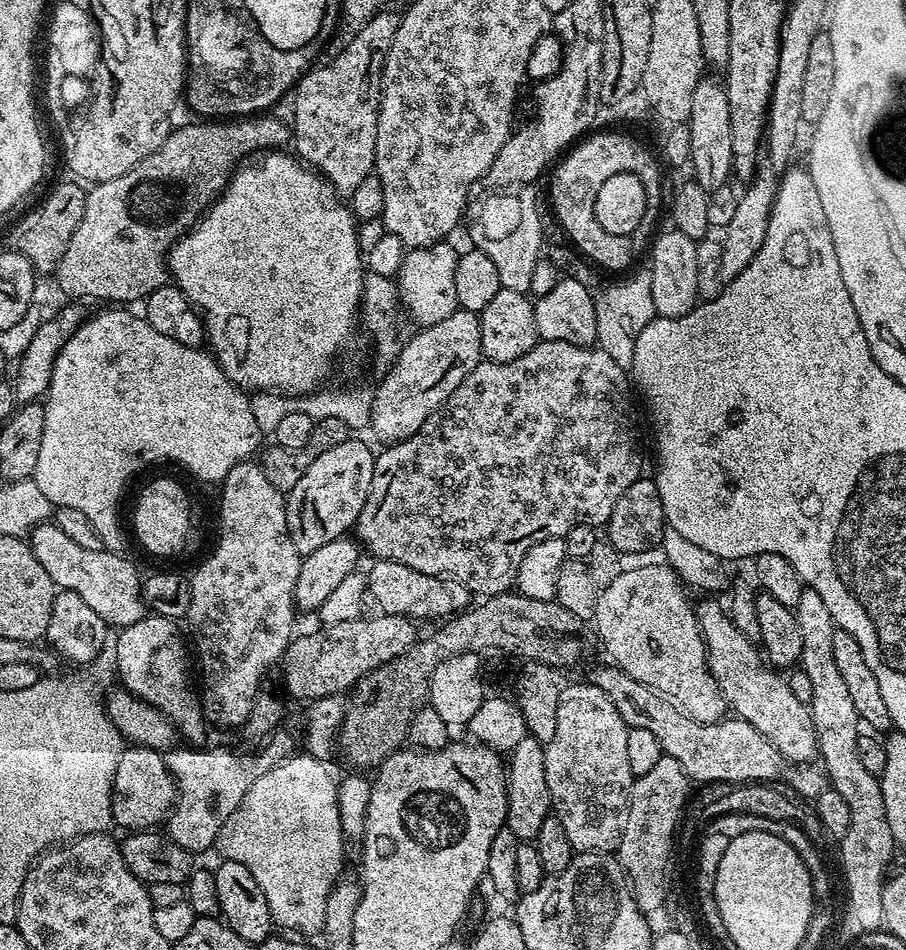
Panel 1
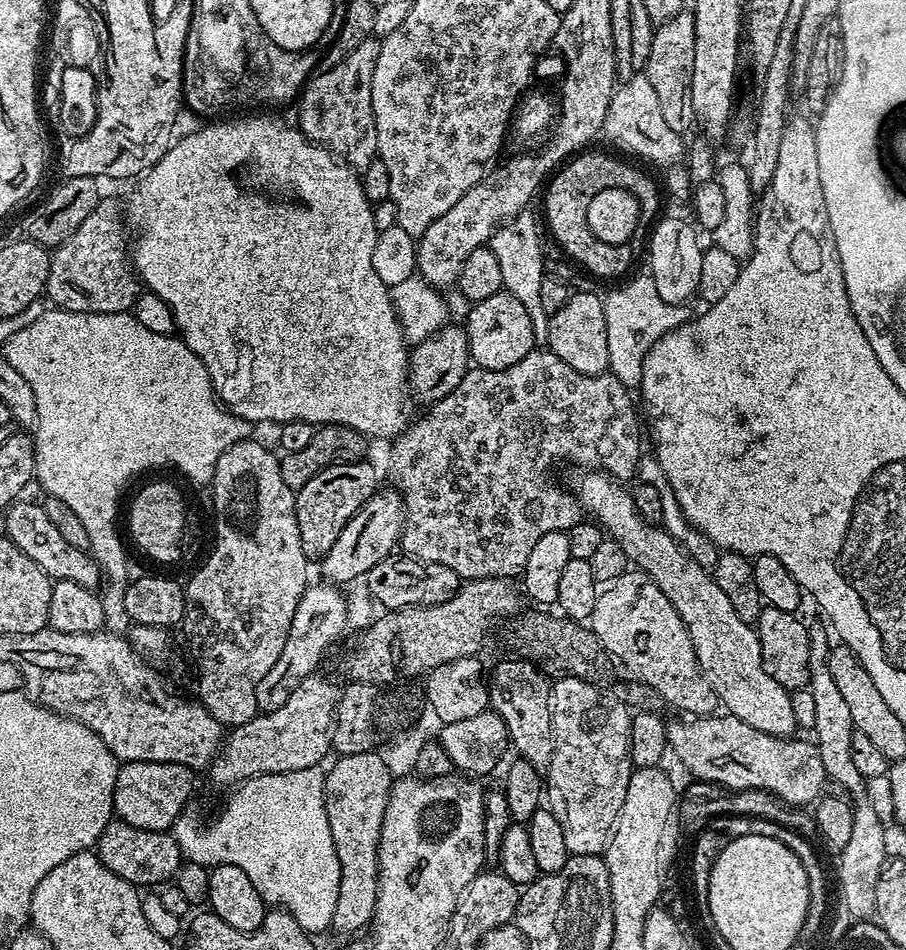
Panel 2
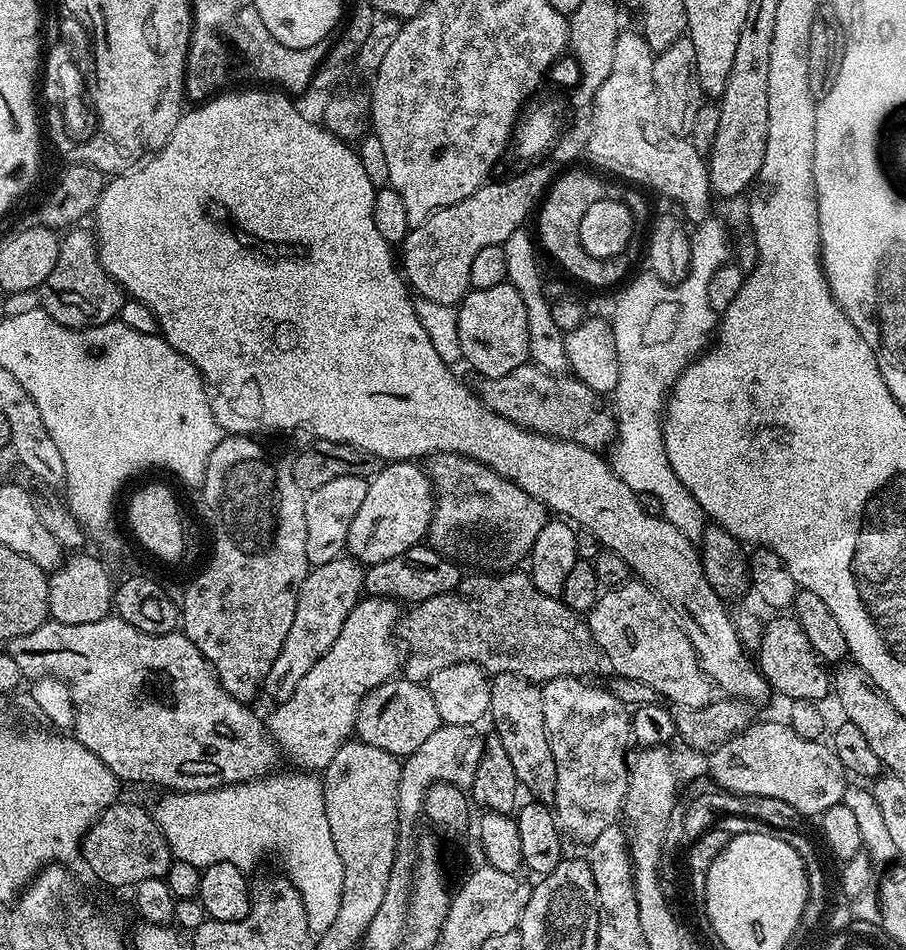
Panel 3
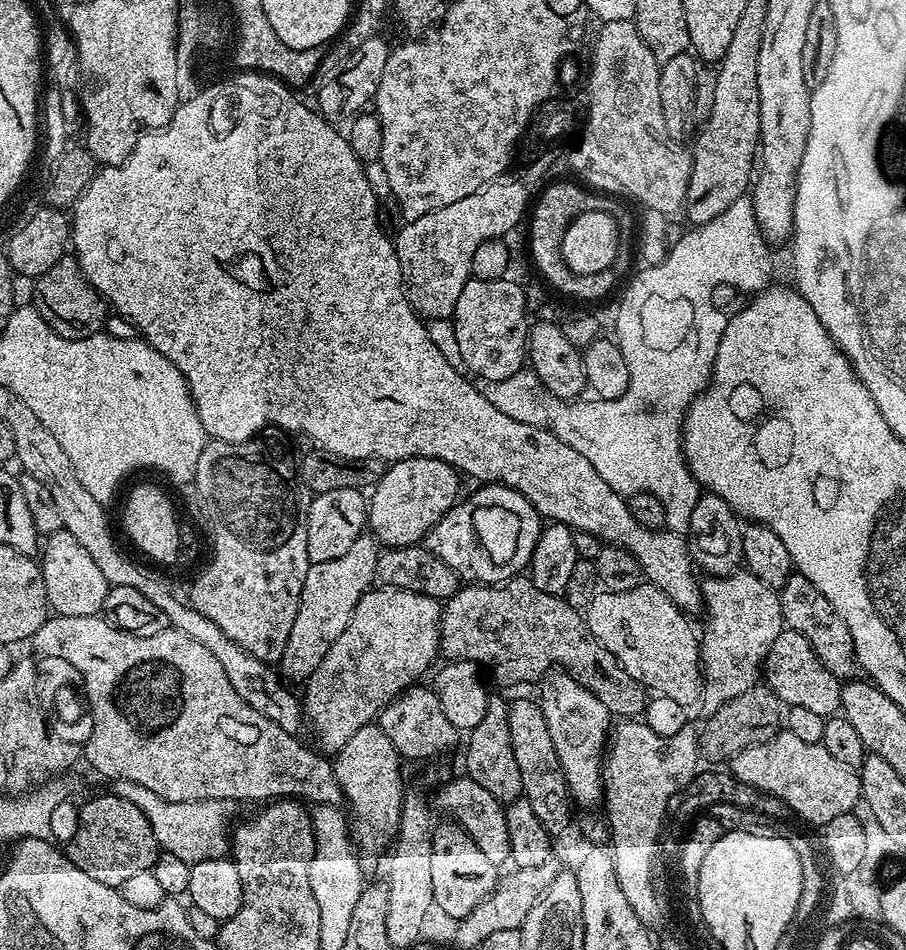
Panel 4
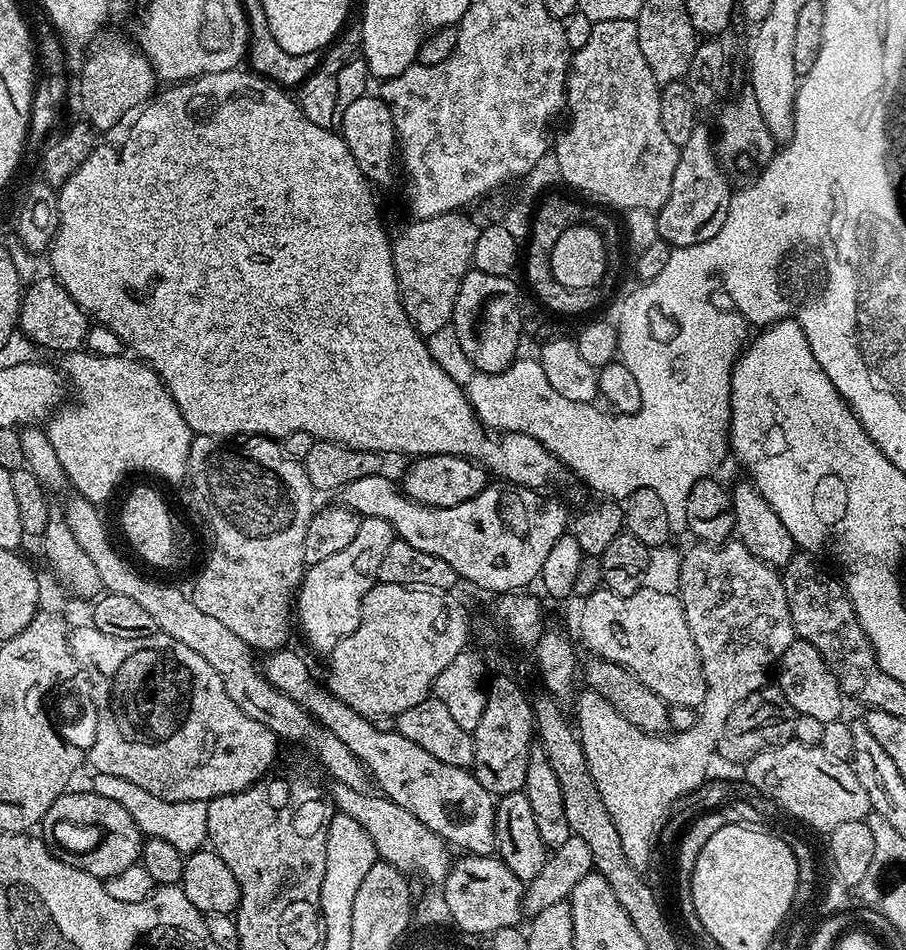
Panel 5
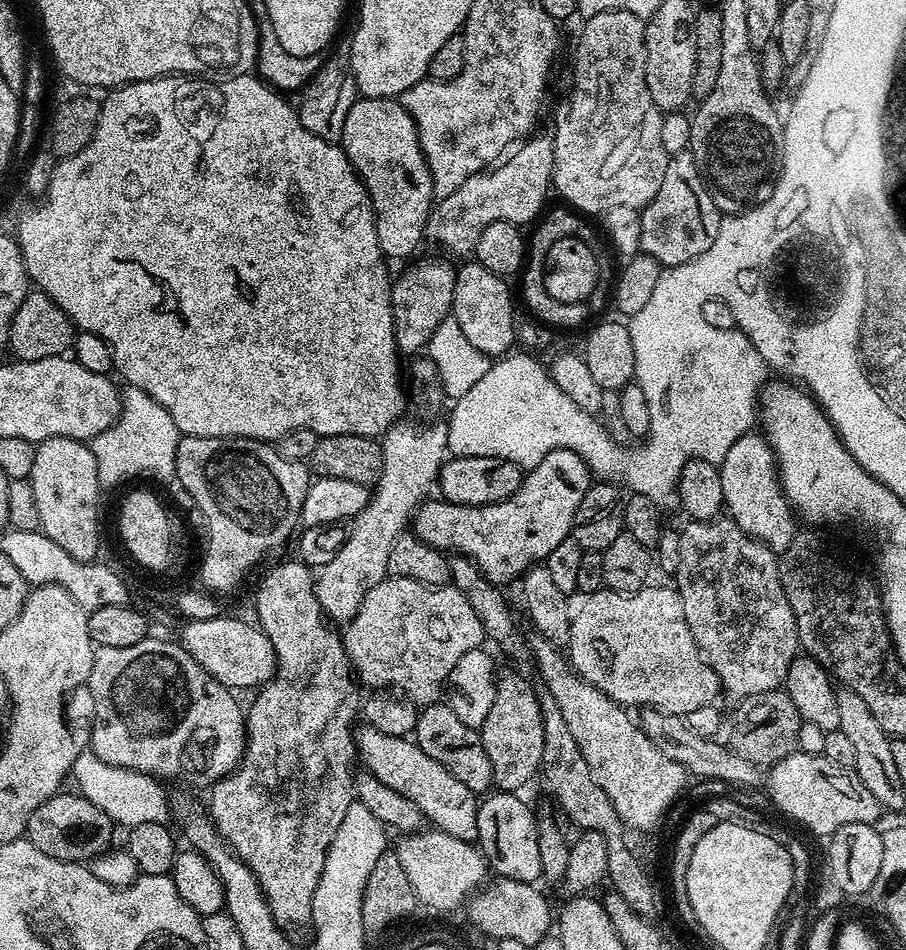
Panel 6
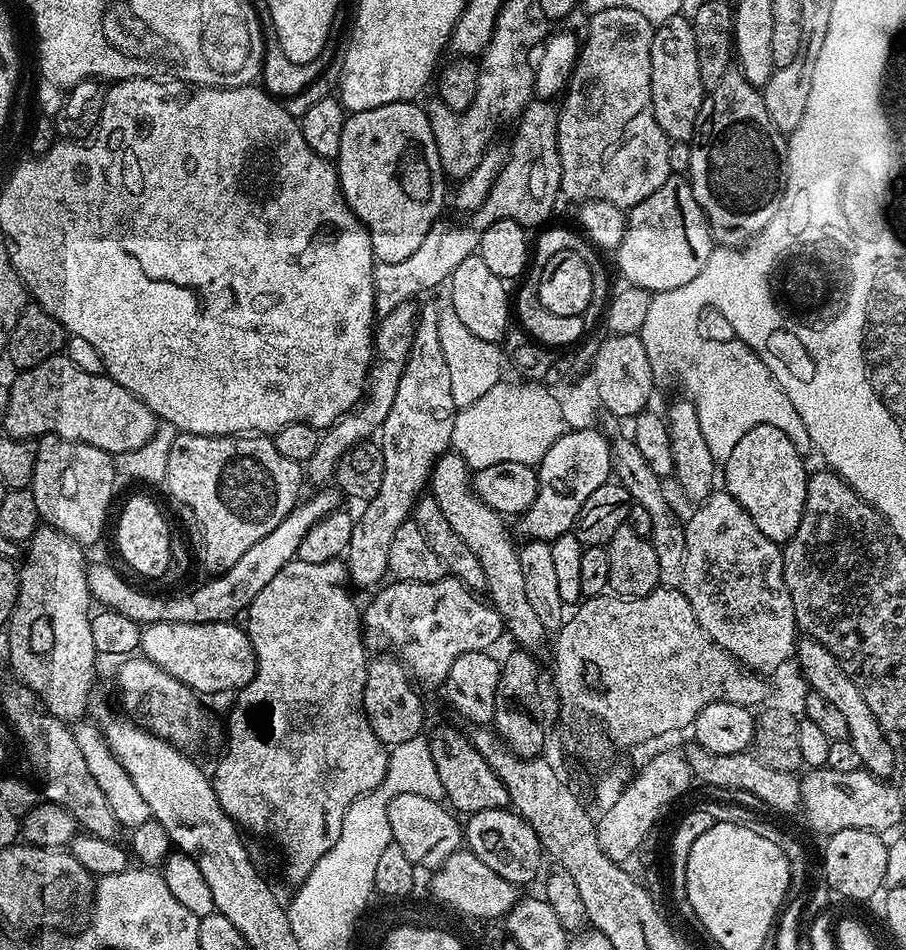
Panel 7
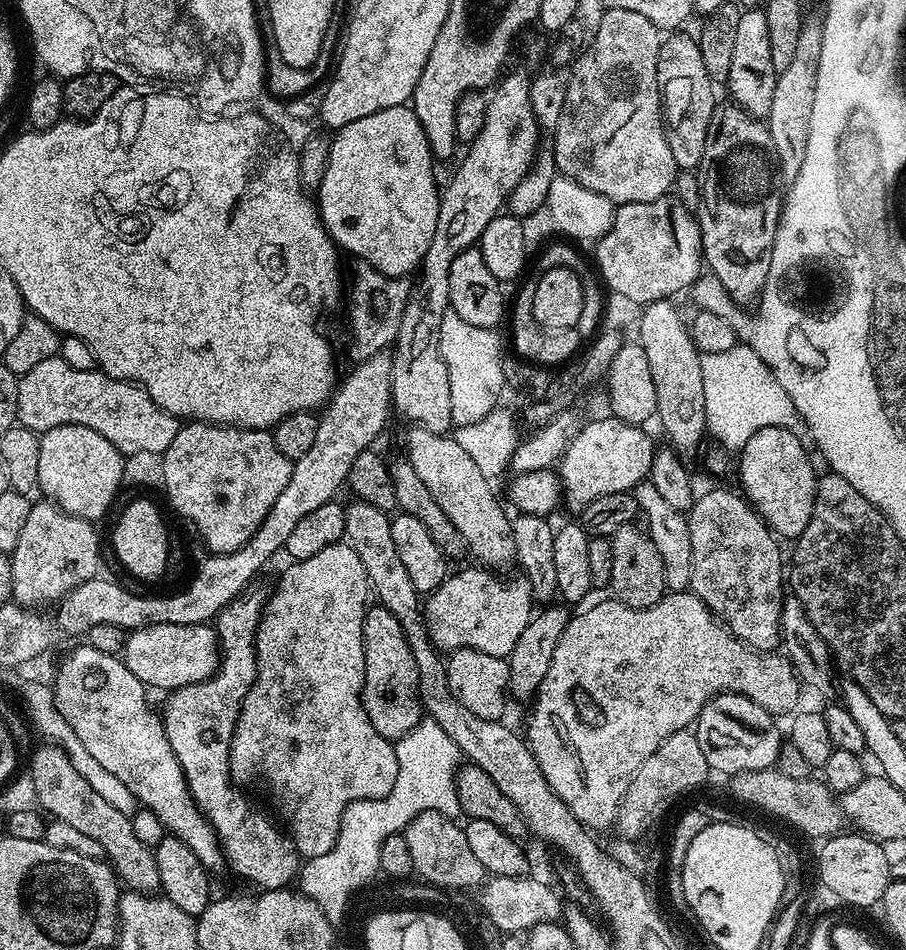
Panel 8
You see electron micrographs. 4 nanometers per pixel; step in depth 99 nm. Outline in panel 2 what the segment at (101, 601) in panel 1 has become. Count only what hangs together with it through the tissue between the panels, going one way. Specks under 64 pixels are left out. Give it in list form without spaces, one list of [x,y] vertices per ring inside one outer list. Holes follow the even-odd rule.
[[[24,502],[13,503],[3,513],[3,516],[5,515],[3,531],[8,539],[14,542],[14,546],[18,546],[18,550],[22,550],[22,554],[26,554],[26,558],[30,558],[30,562],[38,565],[45,574],[52,577],[53,581],[78,582],[78,586],[86,586],[93,590],[99,589],[102,584],[102,573],[91,555],[78,550],[78,546],[70,546],[70,542],[66,542],[62,534],[58,534],[54,522],[46,518],[43,503],[20,503]]]

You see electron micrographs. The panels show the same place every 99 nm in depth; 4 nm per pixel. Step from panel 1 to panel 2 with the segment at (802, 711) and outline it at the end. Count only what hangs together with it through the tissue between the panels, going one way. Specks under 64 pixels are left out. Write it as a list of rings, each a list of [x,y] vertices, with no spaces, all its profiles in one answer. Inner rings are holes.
[[[588,470],[577,482],[576,496],[581,507],[611,539],[626,550],[629,561],[645,572],[670,598],[678,618],[688,627],[690,642],[694,646],[700,673],[712,687],[717,701],[726,707],[727,715],[762,730],[762,734],[791,737],[797,731],[794,706],[790,706],[789,689],[778,686],[762,666],[758,634],[753,625],[742,622],[720,589],[711,571],[698,566],[680,544],[662,526],[645,520],[636,509],[631,491],[623,483],[613,480],[607,473]]]

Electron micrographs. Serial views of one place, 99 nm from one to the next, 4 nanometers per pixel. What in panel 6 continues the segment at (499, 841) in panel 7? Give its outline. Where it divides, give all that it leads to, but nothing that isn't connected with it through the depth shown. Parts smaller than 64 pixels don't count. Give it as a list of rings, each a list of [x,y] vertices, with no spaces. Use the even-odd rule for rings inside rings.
[[[493,791],[479,801],[476,809],[478,830],[475,843],[478,845],[489,869],[497,877],[536,884],[541,879],[542,861],[538,851],[537,813],[528,809],[516,792]]]

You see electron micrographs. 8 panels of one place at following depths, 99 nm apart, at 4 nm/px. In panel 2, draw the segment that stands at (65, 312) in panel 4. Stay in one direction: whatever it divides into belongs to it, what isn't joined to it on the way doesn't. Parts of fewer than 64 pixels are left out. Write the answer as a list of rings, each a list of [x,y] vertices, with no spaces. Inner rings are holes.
[[[108,198],[101,199],[99,204],[94,206],[94,210],[90,210],[88,217],[82,221],[82,226],[78,226],[78,230],[74,230],[74,234],[70,234],[70,238],[66,238],[66,242],[62,242],[51,253],[52,261],[50,262],[50,274],[48,275],[48,286],[46,289],[47,299],[52,299],[51,303],[55,307],[63,308],[65,312],[97,312],[98,314],[114,314],[115,312],[126,312],[131,309],[132,303],[142,291],[141,281],[138,279],[133,265],[130,263],[130,236],[124,233],[124,224],[126,228],[126,220],[122,215],[122,208]]]

